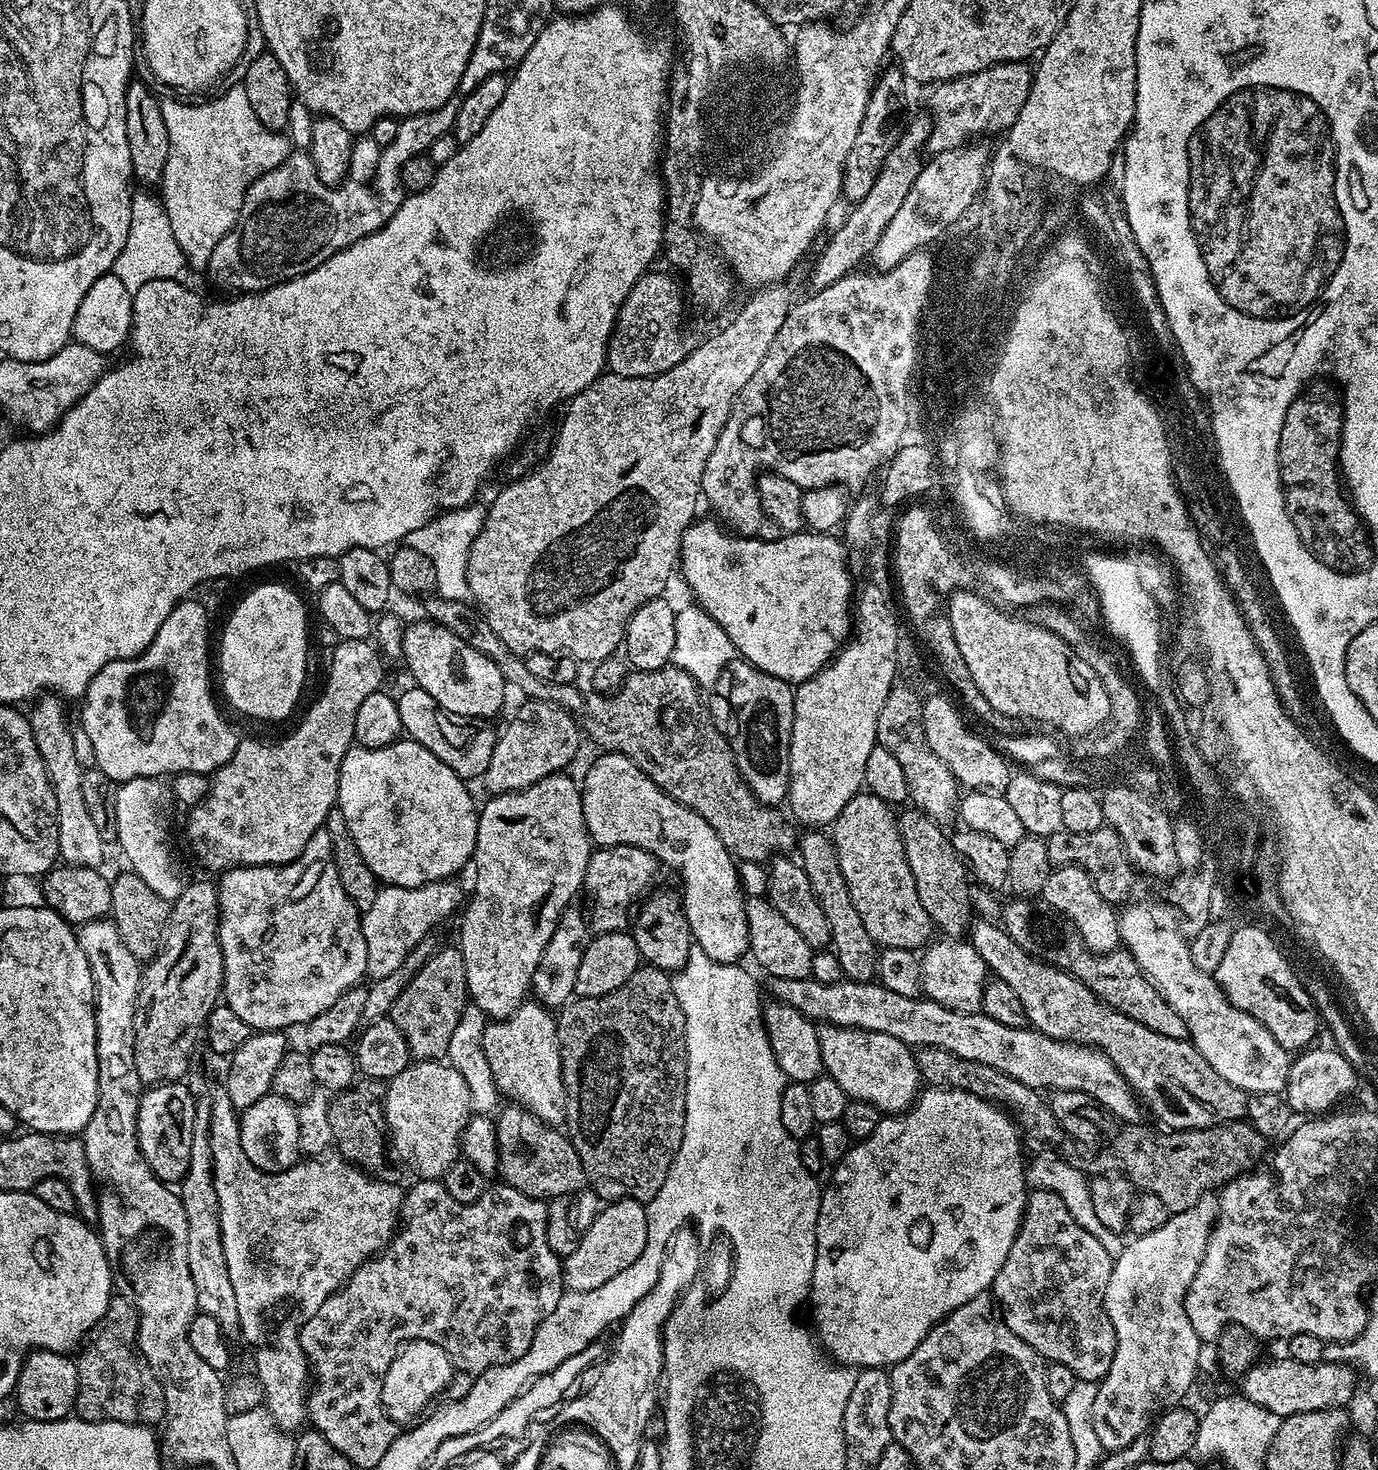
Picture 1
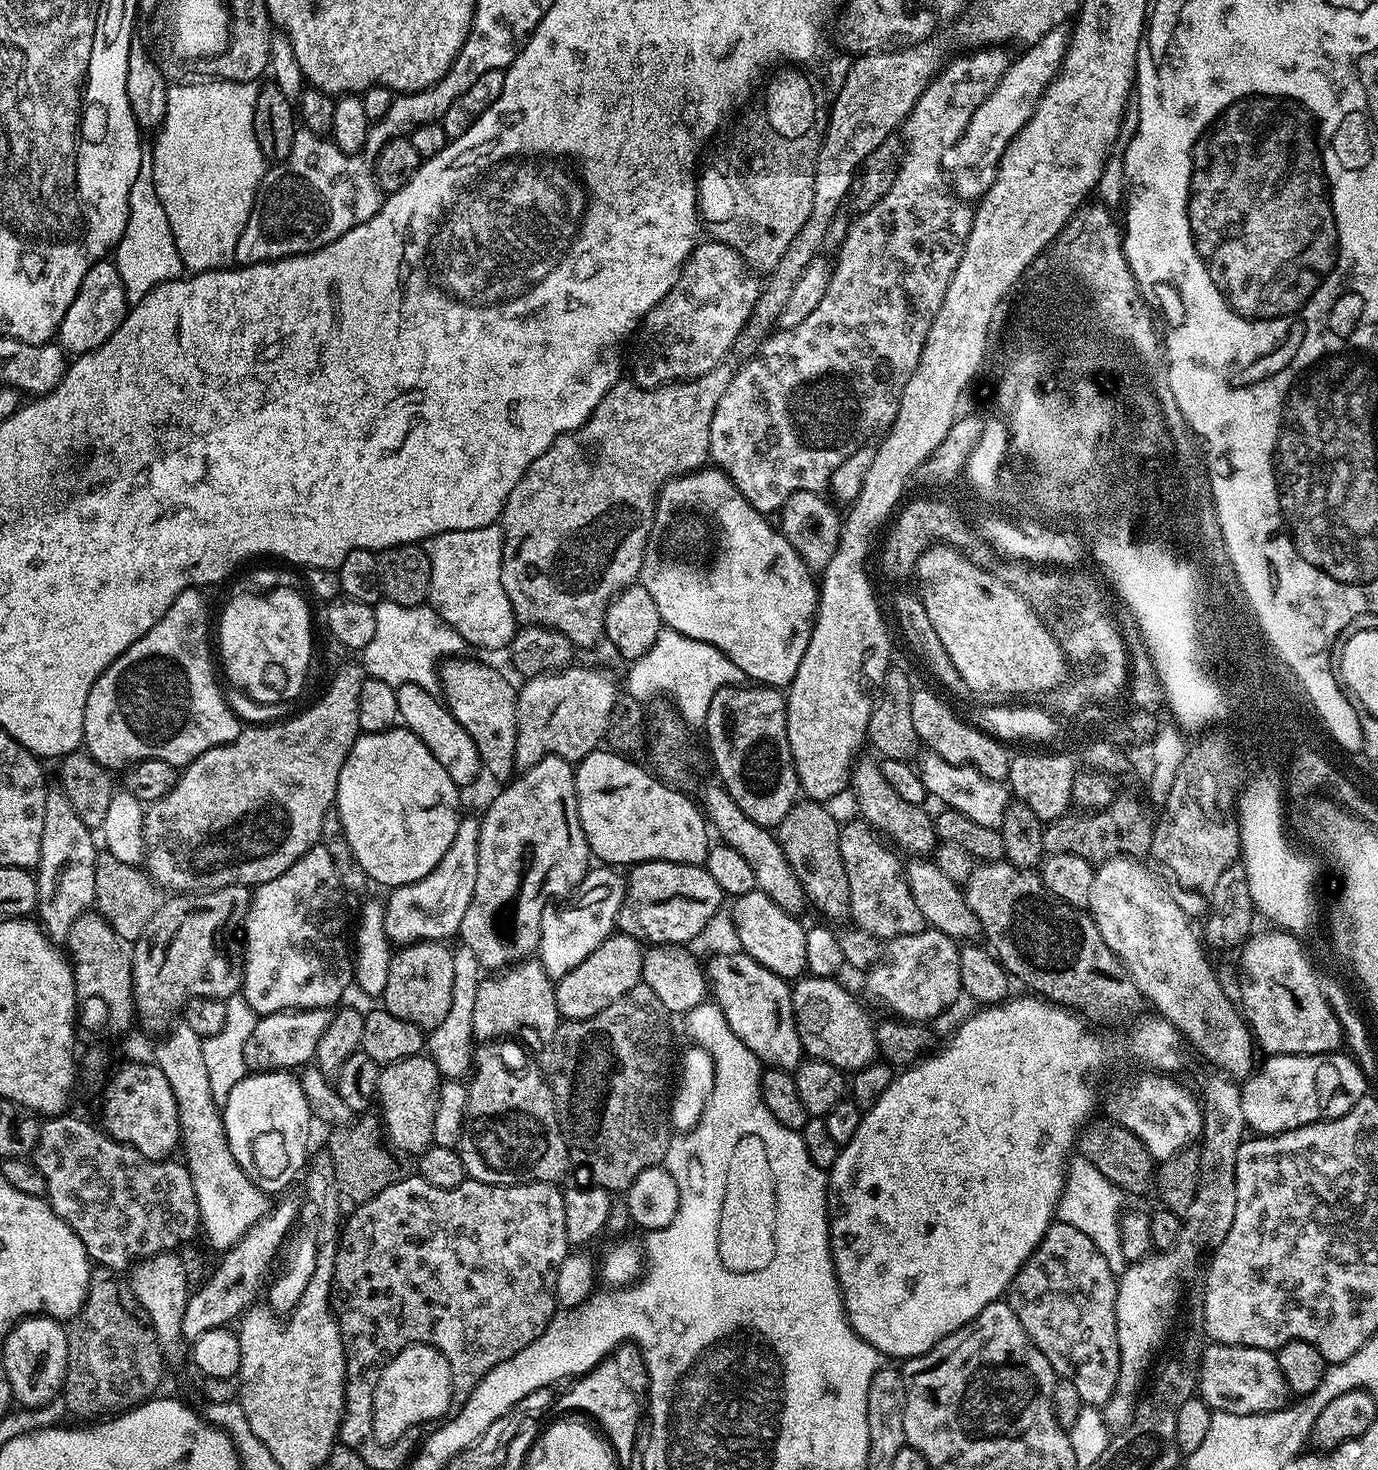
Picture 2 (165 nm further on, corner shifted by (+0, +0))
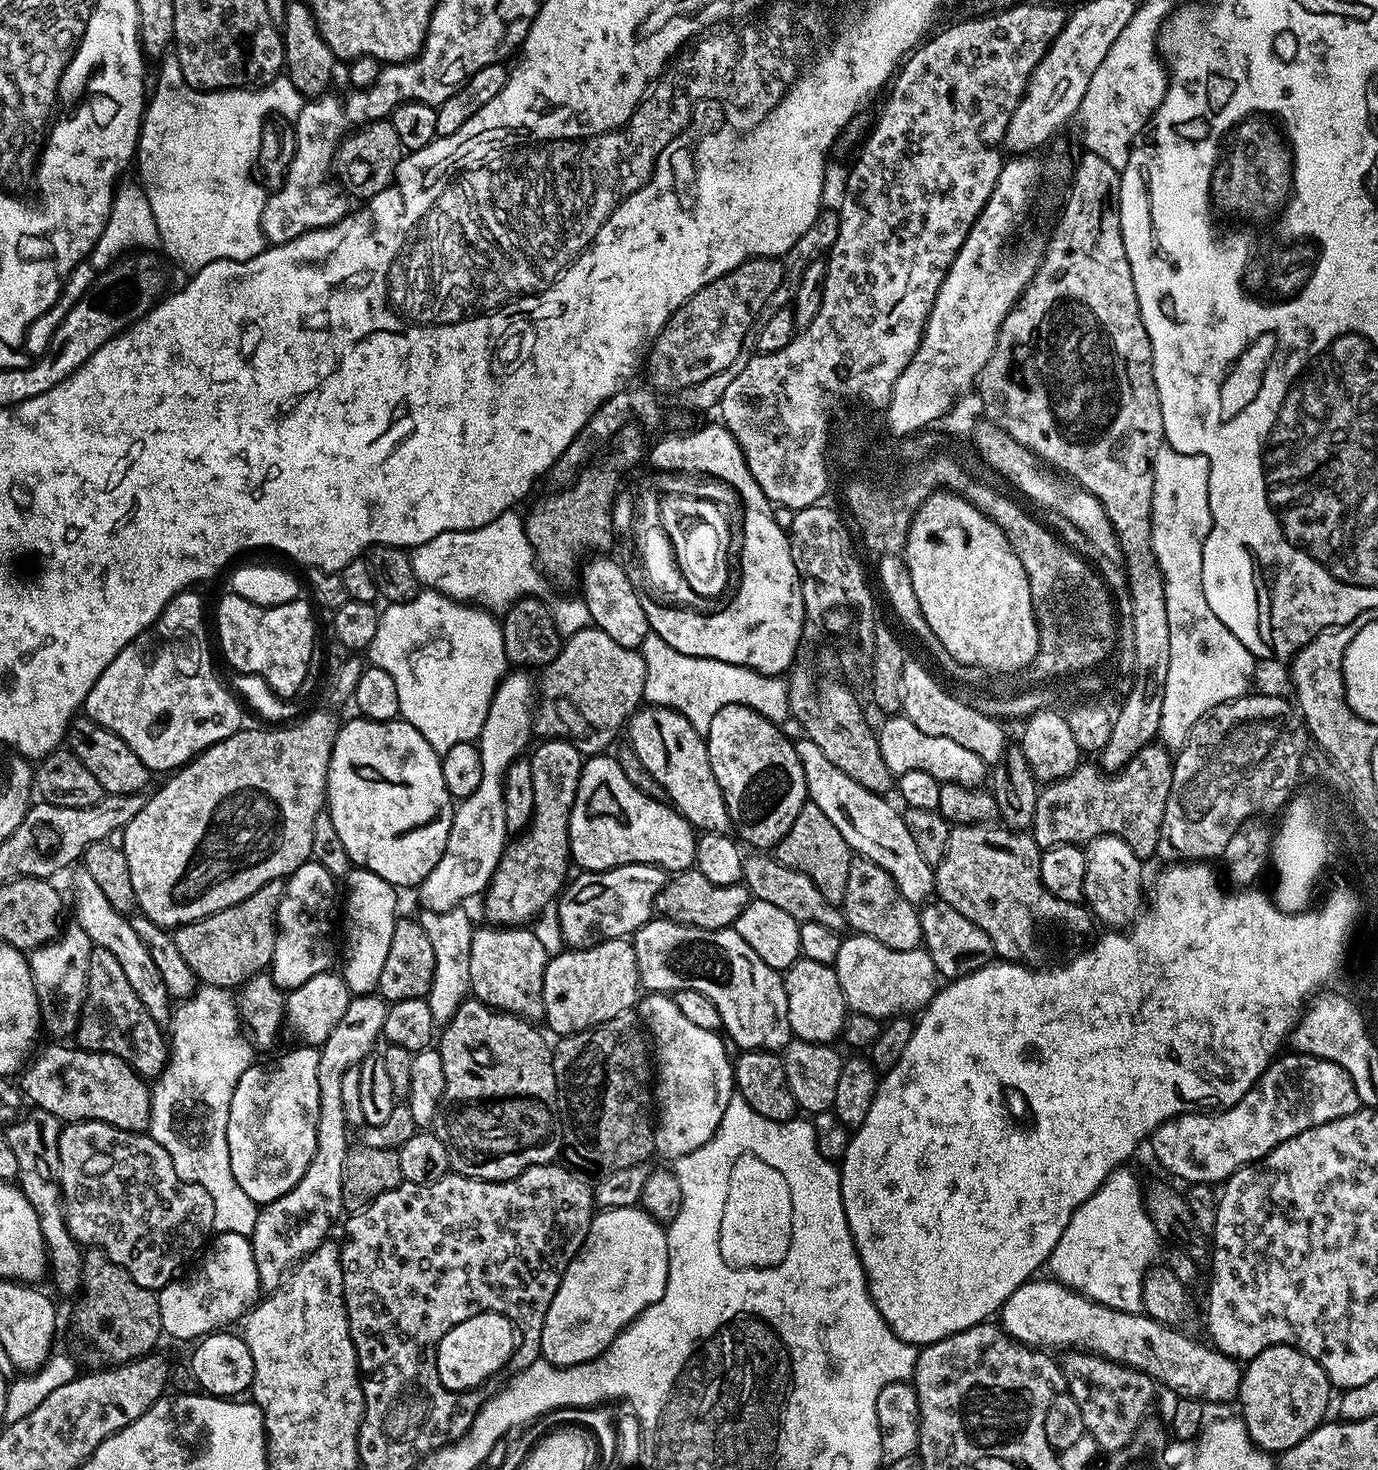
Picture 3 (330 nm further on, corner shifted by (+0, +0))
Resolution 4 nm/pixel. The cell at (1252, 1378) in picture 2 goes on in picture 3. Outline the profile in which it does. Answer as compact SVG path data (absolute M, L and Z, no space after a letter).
M1031 1279L1027 1284L1015 1292L1011 1300L1004 1303L999 1311L999 1323L1005 1332L1017 1340L1019 1344L1037 1350L1083 1350L1103 1356L1105 1360L1114 1360L1118 1364L1131 1366L1137 1372L1144 1372L1151 1376L1153 1381L1161 1382L1172 1392L1177 1392L1177 1397L1191 1398L1212 1404L1224 1404L1227 1400L1235 1401L1240 1394L1238 1375L1241 1365L1233 1357L1218 1351L1215 1346L1203 1348L1196 1340L1187 1340L1183 1331L1173 1330L1167 1324L1158 1324L1147 1314L1118 1314L1105 1304L1097 1304L1095 1300L1082 1298L1079 1292L1073 1292L1065 1284L1051 1282L1052 1284L1037 1284L1037 1279Z

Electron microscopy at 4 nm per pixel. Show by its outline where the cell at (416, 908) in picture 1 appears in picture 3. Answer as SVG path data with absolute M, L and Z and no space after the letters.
M512 670L505 675L496 688L494 698L490 702L490 710L486 714L486 726L482 726L482 734L478 741L480 757L482 758L482 782L478 782L478 790L470 794L465 800L455 805L450 826L450 838L446 838L446 850L442 858L438 858L438 866L430 870L428 877L418 885L420 900L429 912L449 912L452 908L459 908L471 896L479 897L492 881L494 870L502 858L506 845L510 840L510 833L506 826L506 806L504 805L504 776L515 760L525 755L524 747L528 739L534 736L534 705L538 700L538 692L534 687L529 673L524 670Z

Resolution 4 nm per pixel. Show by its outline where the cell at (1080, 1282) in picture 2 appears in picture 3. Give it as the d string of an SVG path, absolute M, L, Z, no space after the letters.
M1072 1350L1065 1356L1068 1357L1062 1360L1062 1371L1066 1391L1082 1409L1082 1419L1086 1421L1087 1435L1091 1436L1092 1443L1104 1454L1111 1454L1129 1444L1132 1435L1151 1413L1148 1411L1152 1408L1152 1395L1157 1388L1152 1377L1083 1350Z

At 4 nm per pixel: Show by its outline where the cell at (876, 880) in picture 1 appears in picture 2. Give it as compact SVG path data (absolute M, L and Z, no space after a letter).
M845 823L840 829L840 849L846 866L846 878L850 878L851 919L855 927L874 934L882 942L896 936L909 936L925 931L922 910L914 906L902 860L900 864L901 857L896 857L883 848L880 845L881 837L867 823L859 823Z

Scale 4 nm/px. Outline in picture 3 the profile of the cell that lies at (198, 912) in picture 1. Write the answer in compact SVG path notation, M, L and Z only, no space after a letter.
M284 880L266 882L266 886L254 890L250 898L175 929L178 954L182 954L186 966L194 970L197 981L234 990L271 965L276 941L276 915L284 897L284 885Z

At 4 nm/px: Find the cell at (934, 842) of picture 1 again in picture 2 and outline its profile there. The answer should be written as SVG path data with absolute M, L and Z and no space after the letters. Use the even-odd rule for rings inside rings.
M857 759L852 766L850 792L856 795L856 804L865 821L877 833L890 836L901 848L899 851L908 854L928 854L937 847L936 825L931 815L927 816L921 805L906 802L886 782L886 774L880 769L881 761ZM885 832L885 833L884 833ZM904 851L904 852L903 852ZM929 851L929 852L928 852Z

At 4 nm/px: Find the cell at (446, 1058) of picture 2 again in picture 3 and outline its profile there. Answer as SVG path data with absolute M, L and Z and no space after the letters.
M461 906L452 908L449 912L424 910L418 916L422 930L426 930L426 938L430 938L430 946L434 946L434 978L430 982L426 999L430 1014L434 1014L434 1022L438 1026L452 1021L458 1006L462 1006L470 996L470 942L474 923L472 924L466 909L467 907Z

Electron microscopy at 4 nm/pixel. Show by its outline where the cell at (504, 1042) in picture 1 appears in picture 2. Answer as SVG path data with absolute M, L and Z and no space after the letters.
M529 958L505 967L497 976L485 975L474 998L473 1037L480 1042L515 1038L525 1046L551 1045L562 1017L556 1001L556 986L549 980L539 959Z

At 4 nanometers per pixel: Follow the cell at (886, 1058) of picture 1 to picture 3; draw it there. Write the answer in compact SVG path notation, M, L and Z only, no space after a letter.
M801 958L783 973L783 978L786 1010L793 1037L815 1044L832 1044L834 1038L841 1035L845 1020L850 1015L835 967Z

